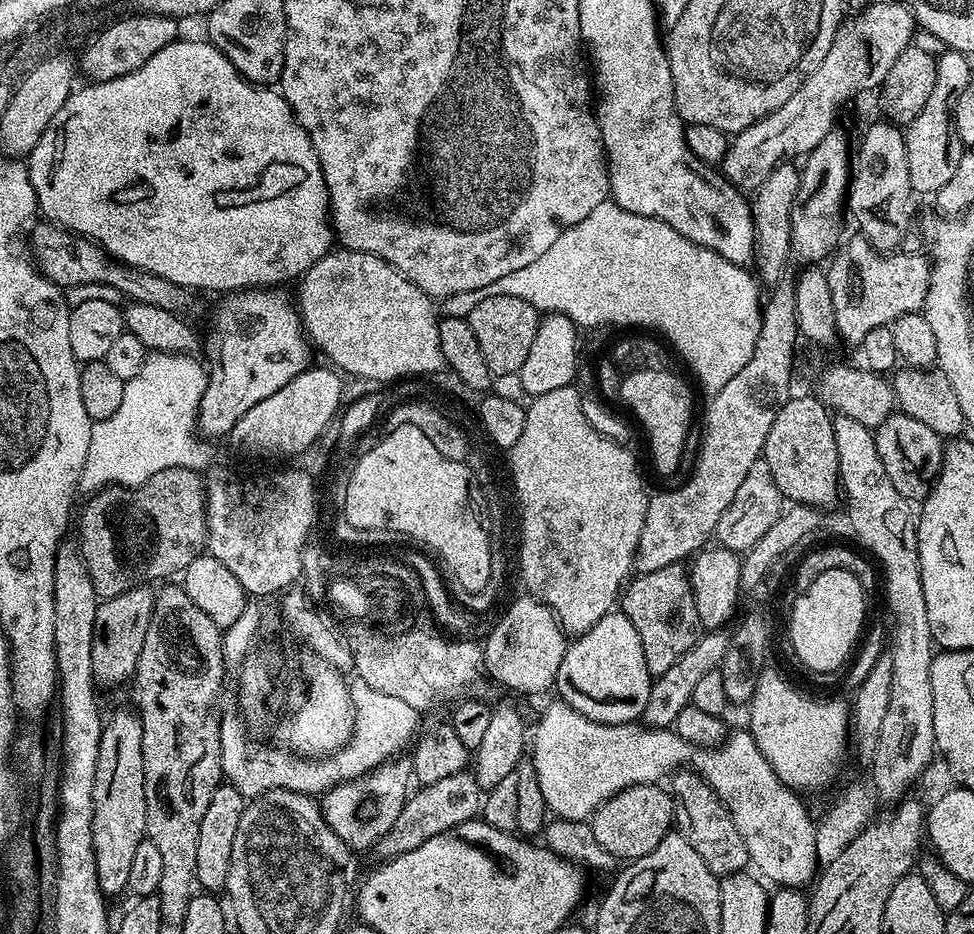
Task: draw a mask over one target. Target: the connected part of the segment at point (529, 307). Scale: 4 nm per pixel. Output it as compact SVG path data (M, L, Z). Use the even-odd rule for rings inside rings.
M491 296L482 298L482 302L471 305L467 309L466 319L470 330L474 330L474 338L478 338L478 346L482 350L482 358L486 358L486 366L497 377L519 373L520 367L530 354L530 346L534 344L534 334L542 319L541 313L530 302L522 302L522 298L509 296Z

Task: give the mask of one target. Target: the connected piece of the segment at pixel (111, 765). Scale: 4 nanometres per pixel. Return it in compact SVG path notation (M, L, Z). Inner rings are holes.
M124 708L107 717L100 735L98 766L94 770L92 833L100 889L105 897L112 898L127 889L134 854L146 838L146 786L139 711Z

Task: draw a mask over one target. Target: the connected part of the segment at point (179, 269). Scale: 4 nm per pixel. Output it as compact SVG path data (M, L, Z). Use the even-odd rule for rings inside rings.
M177 38L170 46L158 50L158 54L154 54L154 58L146 62L146 66L130 74L113 80L85 83L85 88L77 87L66 98L62 110L58 110L54 118L50 118L50 126L46 126L42 138L38 138L38 146L34 146L34 150L26 157L30 182L36 191L39 215L45 221L68 229L77 237L100 245L111 259L201 293L227 294L248 289L268 290L273 286L282 286L280 284L286 280L295 281L308 272L314 262L318 262L334 248L328 187L320 169L318 154L306 130L297 122L279 91L245 80L232 65L230 58L226 58L226 54L222 54L207 39L184 39Z

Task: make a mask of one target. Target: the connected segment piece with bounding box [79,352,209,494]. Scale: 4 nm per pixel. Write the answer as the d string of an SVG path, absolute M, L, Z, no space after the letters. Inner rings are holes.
M164 352L164 360L176 360L176 380L139 380L133 375L125 383L122 406L110 418L92 425L90 454L86 454L86 466L80 475L81 493L95 494L109 486L137 488L154 478L158 470L209 467L208 448L200 444L204 442L196 427L206 372L196 358L192 354Z

